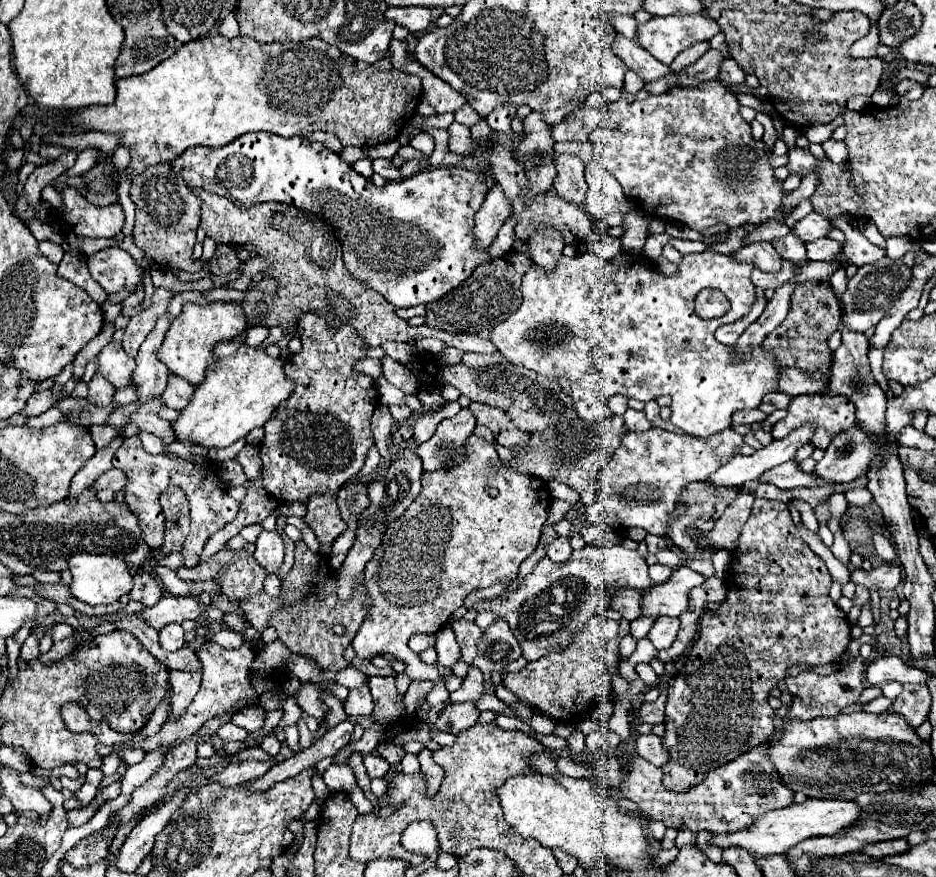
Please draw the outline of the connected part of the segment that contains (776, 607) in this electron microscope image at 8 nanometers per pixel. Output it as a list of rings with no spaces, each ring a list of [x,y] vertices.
[[[756,499],[752,505],[752,513],[750,519],[746,521],[738,545],[732,551],[732,559],[728,563],[726,575],[724,575],[724,583],[728,589],[728,597],[722,603],[722,607],[718,611],[706,611],[702,615],[700,621],[700,637],[694,643],[688,661],[684,663],[684,667],[680,669],[680,673],[670,681],[668,685],[668,697],[666,697],[666,719],[664,719],[664,727],[666,733],[662,737],[664,747],[670,753],[670,761],[664,763],[660,769],[664,773],[662,783],[666,785],[666,789],[670,791],[688,791],[690,787],[694,787],[694,783],[702,783],[702,779],[706,779],[706,771],[714,769],[714,767],[722,767],[726,763],[730,763],[730,759],[736,759],[738,755],[744,755],[746,751],[750,751],[750,747],[756,747],[758,743],[764,743],[772,737],[774,733],[774,709],[768,705],[768,695],[770,689],[778,685],[780,679],[786,679],[786,669],[794,663],[808,663],[808,665],[824,665],[824,663],[836,663],[842,653],[846,651],[848,643],[850,643],[850,623],[846,621],[846,615],[832,603],[828,591],[830,591],[830,583],[832,577],[824,565],[824,561],[812,553],[812,549],[800,539],[798,529],[790,517],[788,505],[780,503],[780,501],[768,501],[768,499]]]

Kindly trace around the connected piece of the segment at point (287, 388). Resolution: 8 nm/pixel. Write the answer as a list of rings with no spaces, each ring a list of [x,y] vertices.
[[[242,339],[216,343],[214,345],[214,355],[216,355],[216,363],[212,363],[208,367],[206,379],[200,385],[194,387],[190,403],[180,411],[178,419],[172,421],[174,437],[180,443],[194,443],[194,445],[202,445],[206,449],[228,447],[228,445],[236,443],[238,439],[246,437],[252,429],[262,427],[272,417],[276,407],[282,401],[286,401],[294,391],[294,381],[286,379],[282,361],[274,359],[274,357],[268,357],[264,349],[248,347]]]

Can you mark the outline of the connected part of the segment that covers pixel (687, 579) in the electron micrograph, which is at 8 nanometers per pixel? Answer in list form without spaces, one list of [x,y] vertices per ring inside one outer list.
[[[678,567],[670,575],[666,583],[652,585],[650,591],[642,591],[642,617],[678,617],[686,611],[688,593],[690,589],[702,585],[706,581],[704,575],[688,569]]]

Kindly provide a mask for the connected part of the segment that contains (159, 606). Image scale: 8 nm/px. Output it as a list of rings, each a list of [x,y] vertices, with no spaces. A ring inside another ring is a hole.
[[[162,597],[154,607],[140,611],[144,621],[160,631],[168,623],[184,623],[188,619],[198,619],[204,613],[204,605],[196,597]]]

